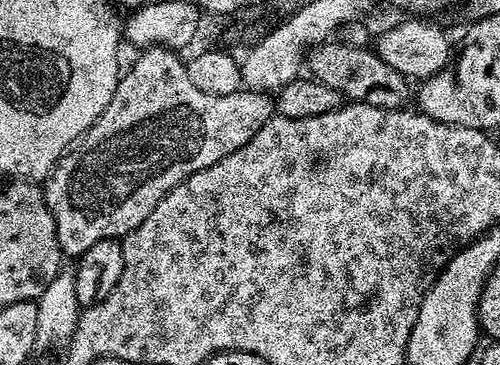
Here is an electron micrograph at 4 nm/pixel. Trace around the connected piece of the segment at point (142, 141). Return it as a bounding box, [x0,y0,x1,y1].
[43,45,274,259]

